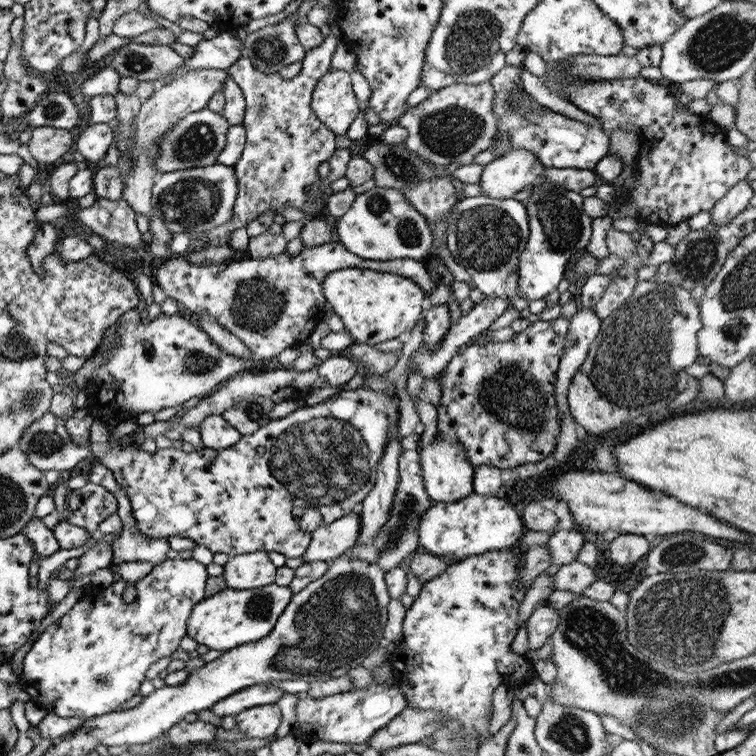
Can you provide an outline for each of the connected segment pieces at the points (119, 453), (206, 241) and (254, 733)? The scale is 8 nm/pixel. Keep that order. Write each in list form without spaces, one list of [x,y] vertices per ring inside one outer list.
[[[357,387],[341,390],[314,406],[291,407],[281,420],[272,420],[255,433],[241,435],[235,445],[223,450],[203,447],[193,452],[182,452],[170,447],[148,454],[137,446],[129,446],[126,440],[113,442],[111,431],[118,422],[105,422],[101,418],[93,419],[88,442],[93,461],[96,459],[99,465],[111,471],[115,485],[127,494],[131,514],[141,536],[164,541],[167,536],[181,536],[204,545],[211,554],[221,553],[228,557],[262,551],[277,552],[289,559],[302,557],[311,542],[311,534],[299,526],[291,510],[313,508],[321,515],[324,525],[356,509],[375,485],[375,469],[395,421],[395,404],[385,393],[374,391],[371,387]]]
[[[331,34],[323,37],[323,40],[311,50],[305,51],[305,56],[301,60],[301,72],[291,79],[281,79],[272,74],[262,74],[251,66],[251,62],[244,57],[237,58],[229,69],[227,74],[229,78],[239,86],[244,95],[244,113],[241,126],[244,128],[244,147],[239,155],[238,161],[233,164],[232,169],[236,178],[237,192],[235,195],[235,204],[231,208],[230,219],[219,226],[199,233],[187,233],[188,249],[187,253],[204,249],[205,246],[225,246],[231,236],[231,232],[236,228],[246,226],[251,220],[263,216],[267,209],[273,209],[273,213],[280,214],[285,208],[293,207],[302,212],[316,215],[323,207],[326,195],[329,193],[329,186],[323,185],[317,176],[317,166],[325,162],[335,152],[335,135],[321,122],[310,109],[310,100],[313,87],[323,74],[329,70],[330,59],[336,49],[337,40]]]
[[[277,703],[252,706],[236,714],[233,727],[242,732],[245,738],[267,738],[276,732],[280,718]]]

